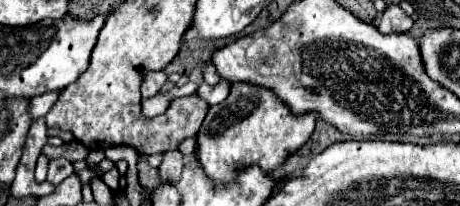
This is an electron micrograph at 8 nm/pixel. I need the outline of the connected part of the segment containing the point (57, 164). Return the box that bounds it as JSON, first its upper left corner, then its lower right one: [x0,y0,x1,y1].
[47,157,73,187]

